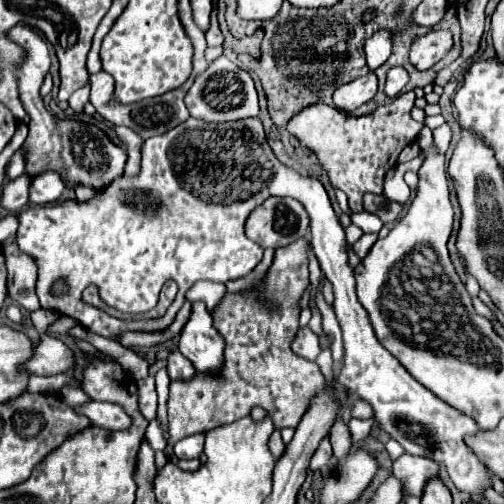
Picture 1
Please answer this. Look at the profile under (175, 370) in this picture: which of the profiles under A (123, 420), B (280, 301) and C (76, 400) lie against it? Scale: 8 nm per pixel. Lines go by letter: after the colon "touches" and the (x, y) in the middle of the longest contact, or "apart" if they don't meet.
A: apart
B: touches (184, 380)
C: apart

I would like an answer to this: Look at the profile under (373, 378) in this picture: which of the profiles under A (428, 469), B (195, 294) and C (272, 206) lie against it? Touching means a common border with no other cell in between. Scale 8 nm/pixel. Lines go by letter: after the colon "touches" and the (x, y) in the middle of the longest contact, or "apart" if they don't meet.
A: touches (423, 456)
B: touches (202, 279)
C: touches (261, 203)

